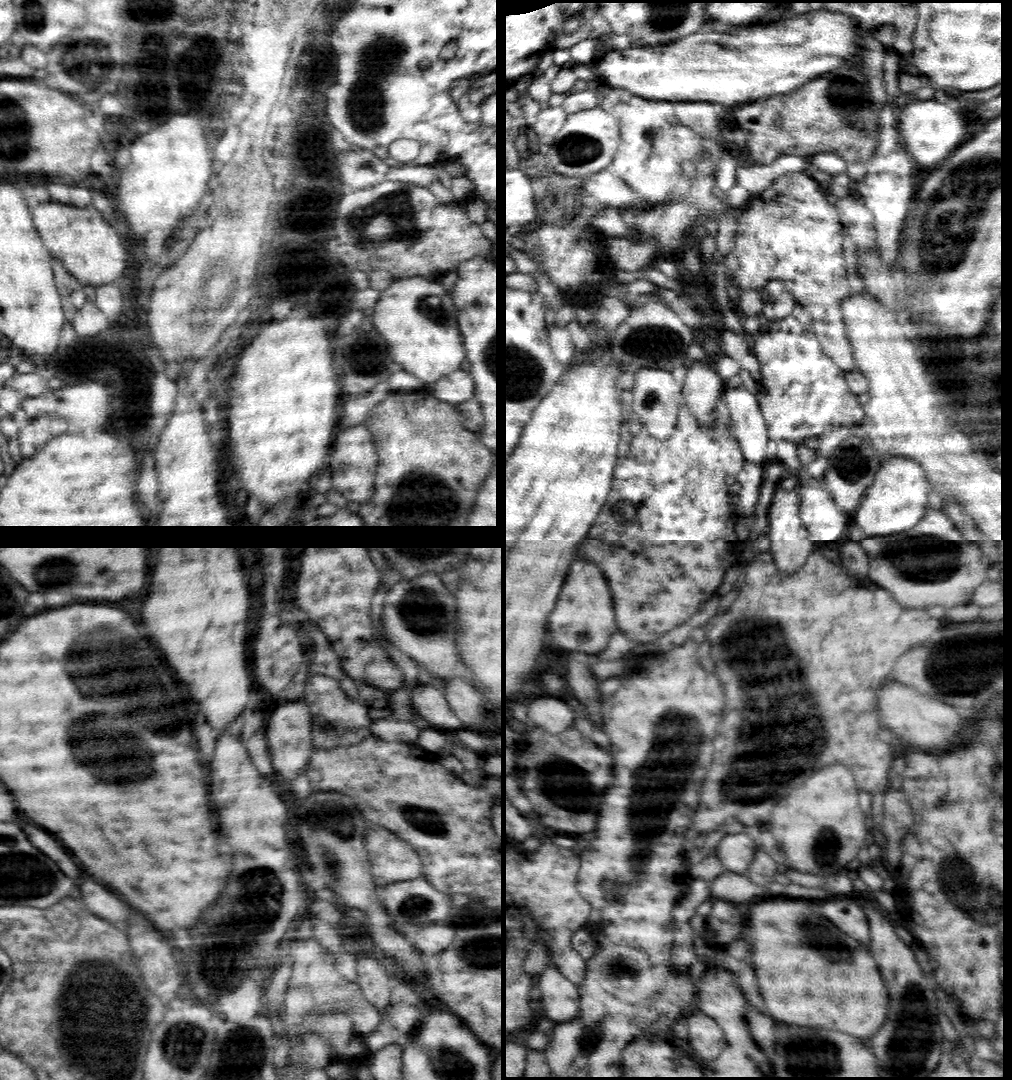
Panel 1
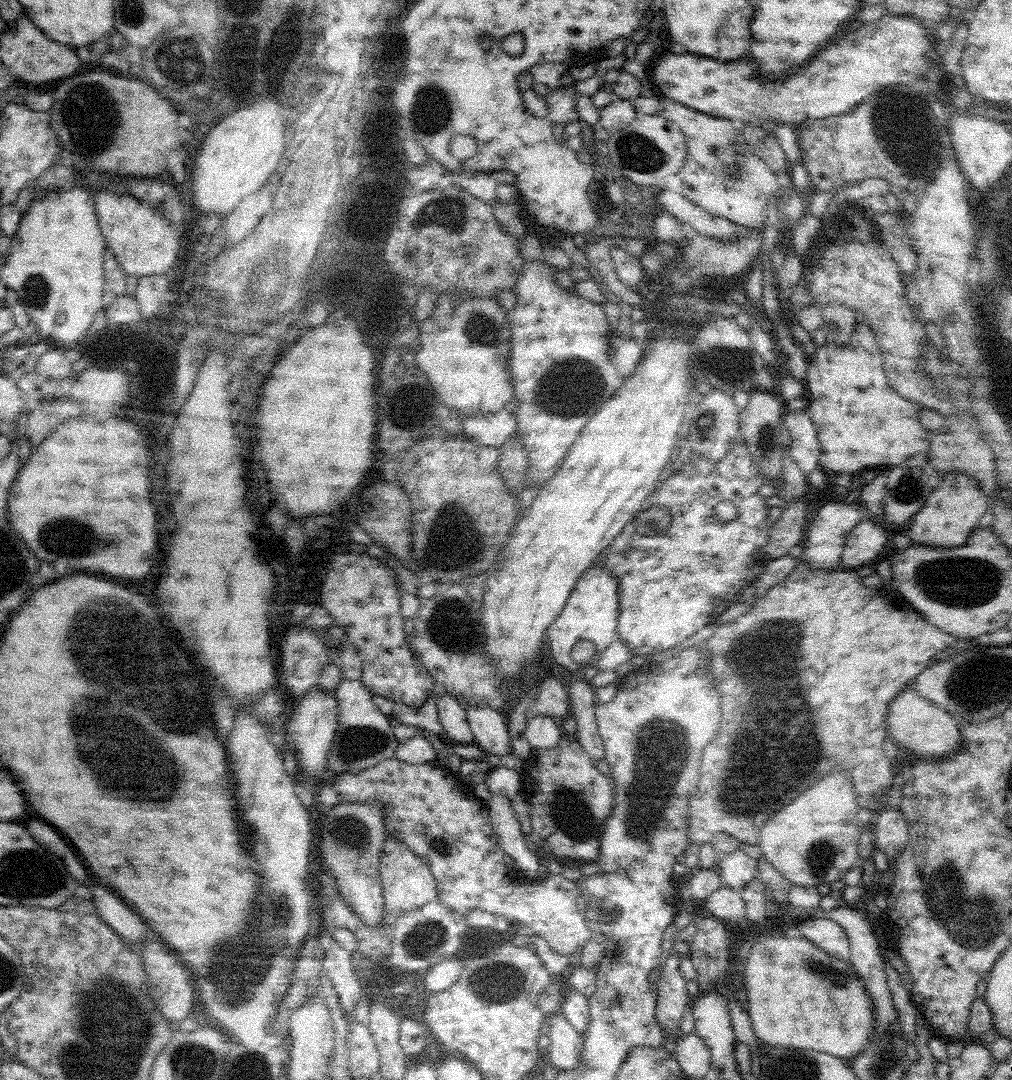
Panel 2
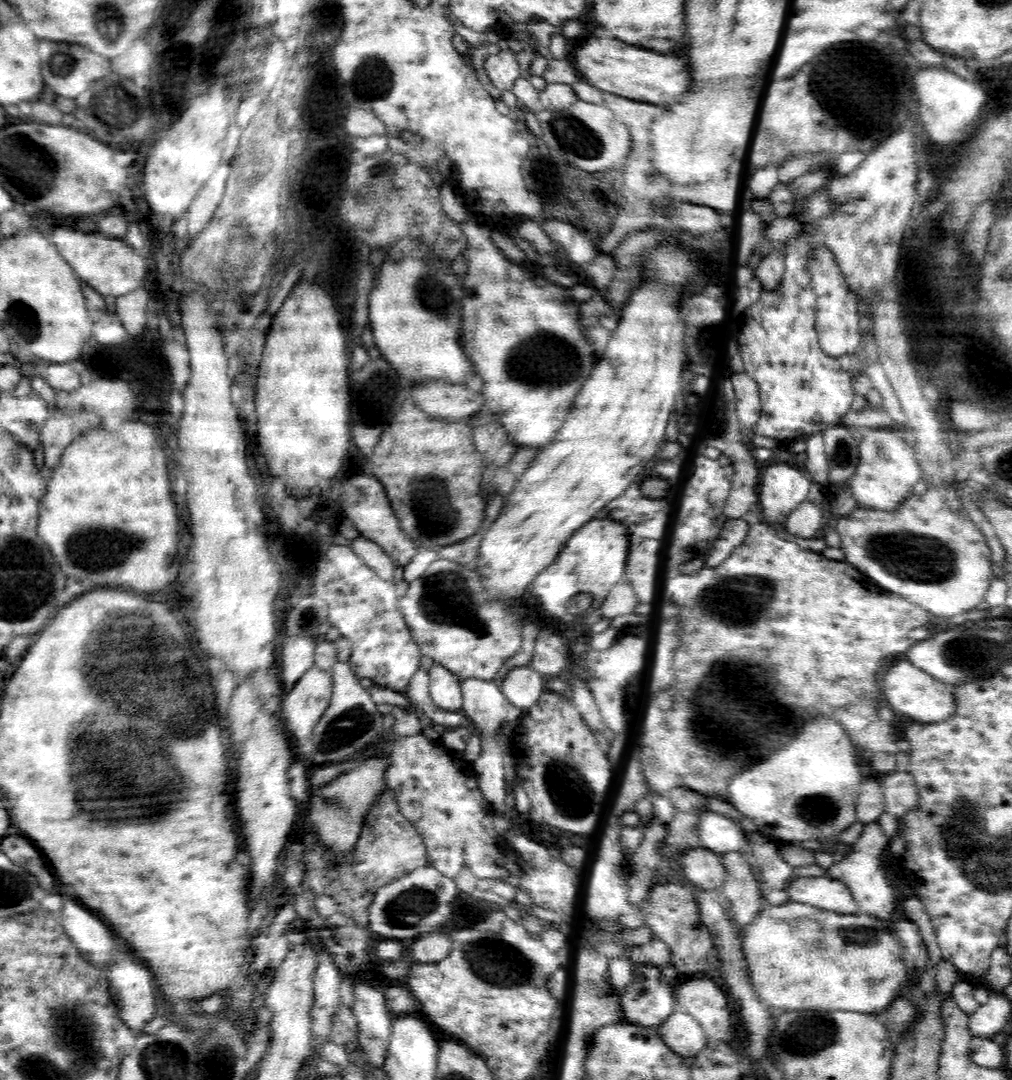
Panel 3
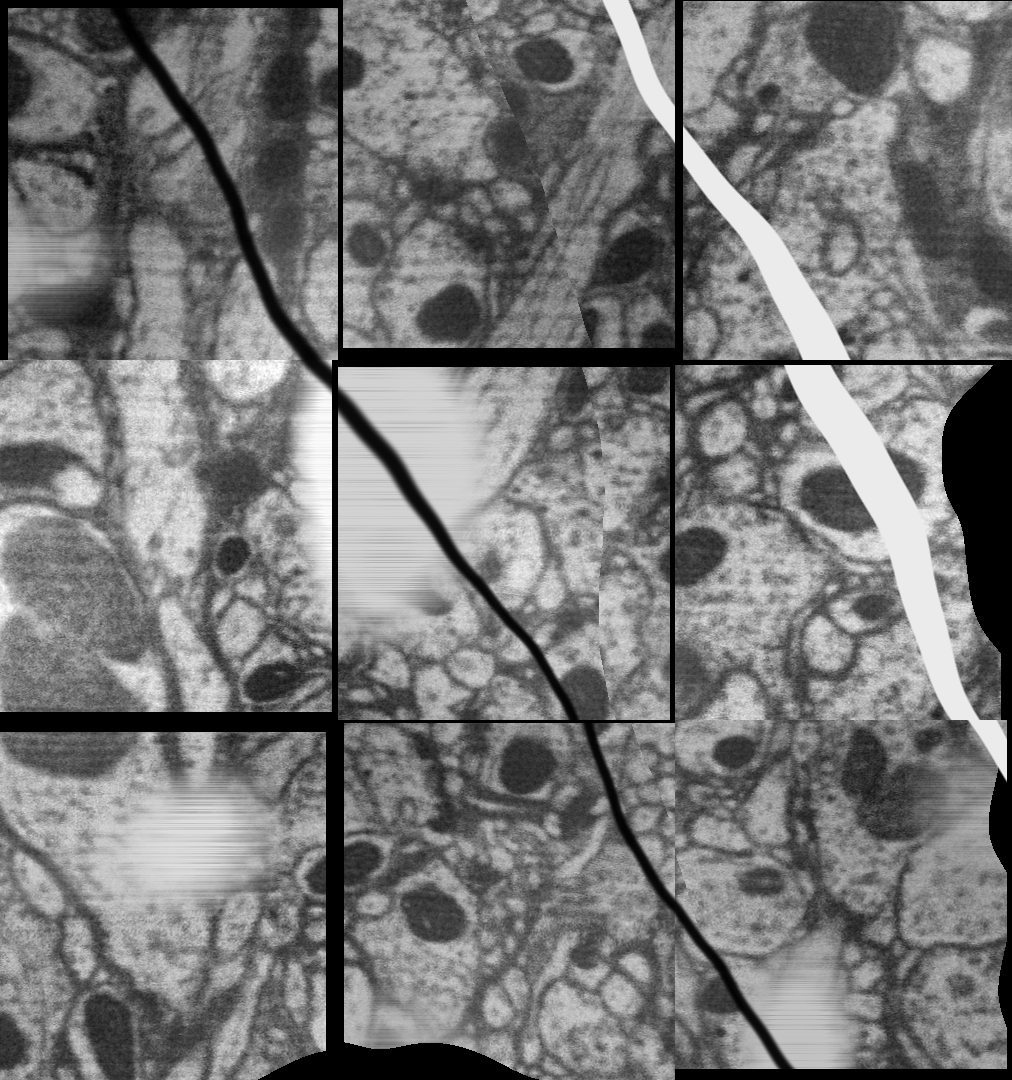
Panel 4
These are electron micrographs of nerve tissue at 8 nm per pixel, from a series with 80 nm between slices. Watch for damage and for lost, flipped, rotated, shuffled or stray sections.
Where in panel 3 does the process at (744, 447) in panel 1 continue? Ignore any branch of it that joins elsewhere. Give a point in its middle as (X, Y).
(748, 404)

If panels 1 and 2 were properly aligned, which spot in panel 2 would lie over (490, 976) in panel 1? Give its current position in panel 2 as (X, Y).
(491, 1009)

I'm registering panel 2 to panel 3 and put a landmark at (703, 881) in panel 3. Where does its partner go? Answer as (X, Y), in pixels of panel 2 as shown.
(727, 909)

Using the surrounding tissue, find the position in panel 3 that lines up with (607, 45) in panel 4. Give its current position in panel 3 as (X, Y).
(632, 123)

